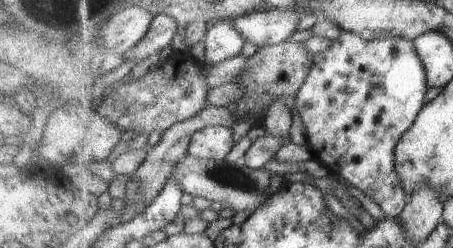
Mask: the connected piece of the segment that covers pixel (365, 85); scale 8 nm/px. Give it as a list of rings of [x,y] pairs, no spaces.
[[[341,30],[333,47],[314,53],[314,63],[299,91],[296,109],[306,129],[306,144],[316,159],[334,177],[341,177],[377,203],[386,216],[397,218],[408,205],[400,174],[396,171],[396,146],[414,127],[416,117],[426,107],[428,74],[418,49],[410,38],[381,37],[364,41],[363,37]]]

